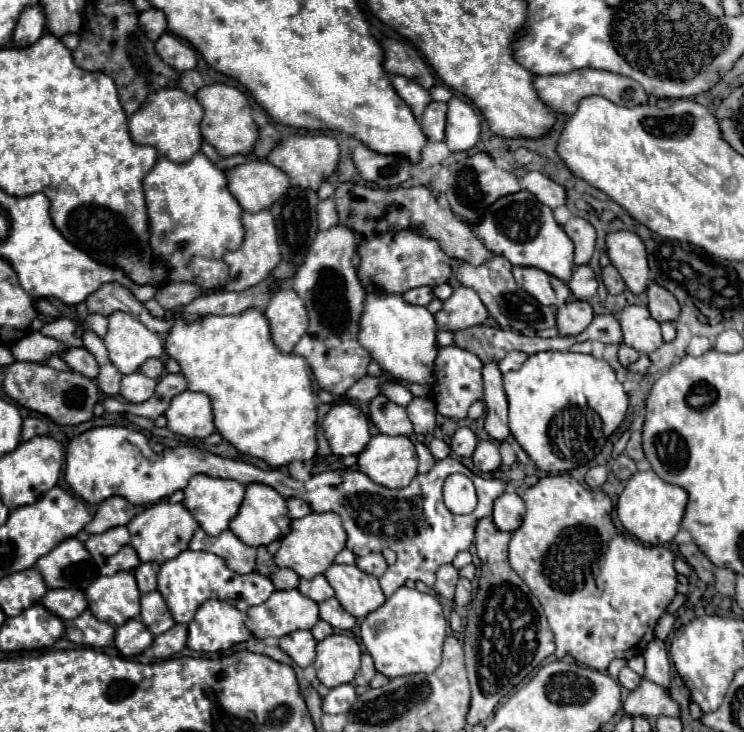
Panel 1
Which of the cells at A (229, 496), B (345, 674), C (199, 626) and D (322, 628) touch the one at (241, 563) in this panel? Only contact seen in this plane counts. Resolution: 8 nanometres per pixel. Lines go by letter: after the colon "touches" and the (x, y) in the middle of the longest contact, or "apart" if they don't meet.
A: touches (212, 535)
B: apart
C: apart
D: apart

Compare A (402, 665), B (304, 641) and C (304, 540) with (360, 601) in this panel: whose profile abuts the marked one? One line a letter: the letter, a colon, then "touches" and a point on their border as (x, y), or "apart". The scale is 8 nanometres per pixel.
A: touches (373, 609)
B: apart
C: touches (327, 567)

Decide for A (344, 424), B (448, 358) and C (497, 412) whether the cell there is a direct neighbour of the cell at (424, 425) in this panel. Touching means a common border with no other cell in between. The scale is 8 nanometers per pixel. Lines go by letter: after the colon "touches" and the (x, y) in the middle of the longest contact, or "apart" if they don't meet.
A: apart
B: touches (434, 403)
C: apart

